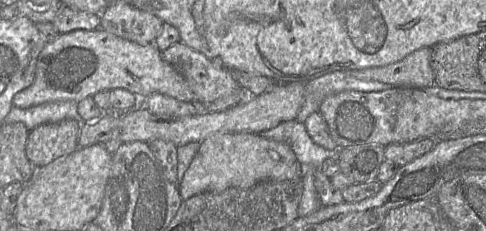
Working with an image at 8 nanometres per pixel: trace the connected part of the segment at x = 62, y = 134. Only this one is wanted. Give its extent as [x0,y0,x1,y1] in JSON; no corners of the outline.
[26,119,82,168]

